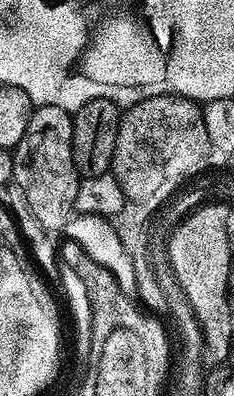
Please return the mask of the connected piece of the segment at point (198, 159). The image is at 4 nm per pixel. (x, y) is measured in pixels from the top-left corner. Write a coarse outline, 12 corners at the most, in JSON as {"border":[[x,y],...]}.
{"border":[[178,95],[124,108],[111,174],[198,178],[211,148],[203,107]]}

